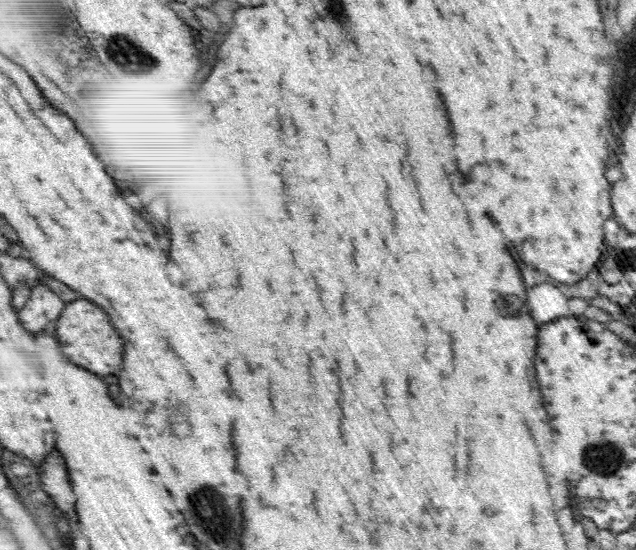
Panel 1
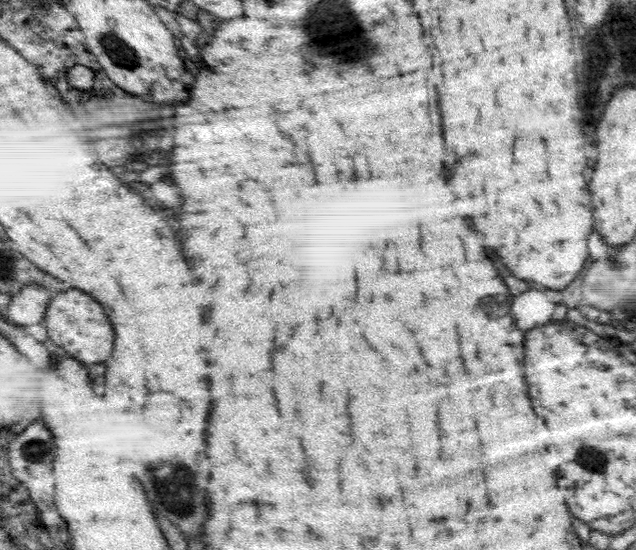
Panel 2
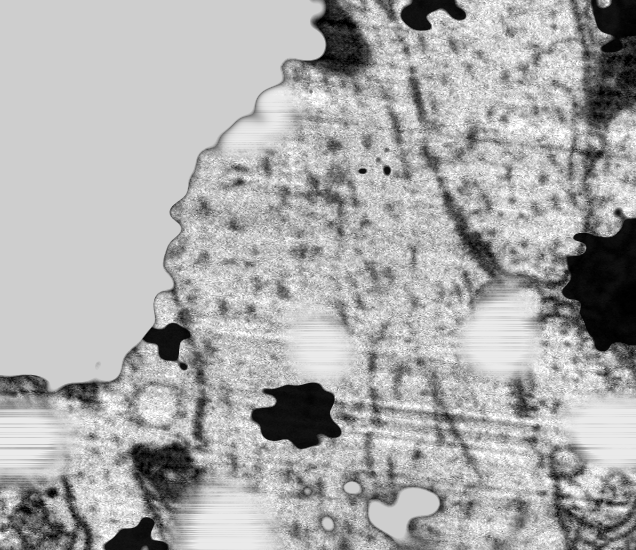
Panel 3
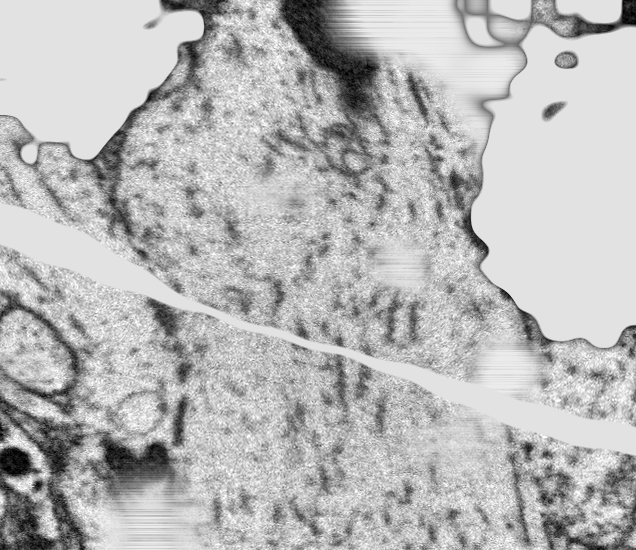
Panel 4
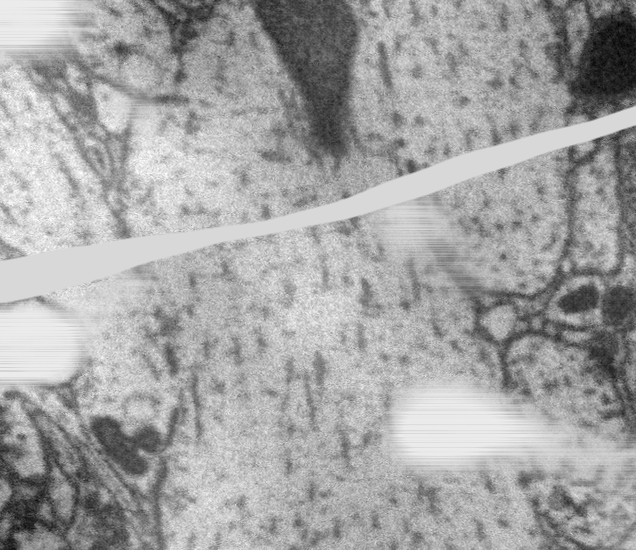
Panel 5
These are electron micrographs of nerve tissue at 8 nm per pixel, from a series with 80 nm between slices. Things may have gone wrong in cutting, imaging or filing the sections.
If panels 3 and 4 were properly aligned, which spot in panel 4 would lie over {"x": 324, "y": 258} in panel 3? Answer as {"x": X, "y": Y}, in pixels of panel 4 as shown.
{"x": 344, "y": 255}

